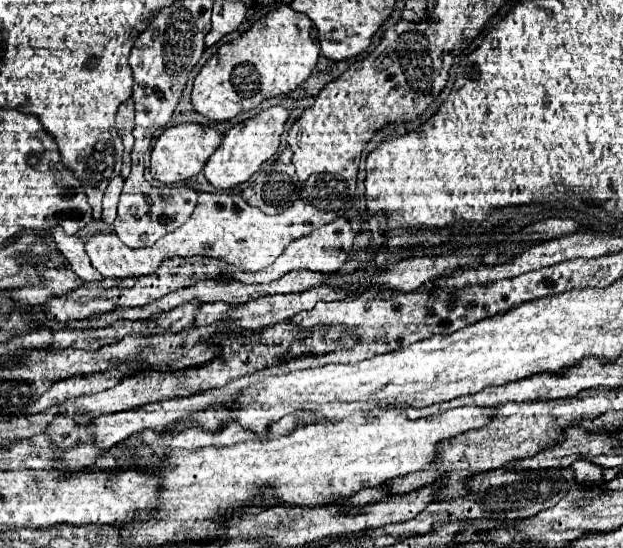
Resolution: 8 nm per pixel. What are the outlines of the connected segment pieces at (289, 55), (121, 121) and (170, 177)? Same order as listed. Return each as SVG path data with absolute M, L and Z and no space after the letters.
M279 5L277 9L263 15L237 39L221 45L217 53L207 59L207 63L201 67L201 71L193 81L193 91L191 91L193 109L203 117L207 117L209 121L229 121L243 111L255 109L263 99L275 95L287 95L289 91L297 89L311 75L317 57L319 57L319 45L315 43L313 37L313 23L303 13L293 11L289 5Z
M131 97L119 107L117 111L117 131L123 139L125 145L125 155L123 155L123 169L121 175L127 177L131 171L131 147L133 147L133 121L135 119L135 105L131 105Z
M179 123L175 127L167 127L161 137L157 139L155 147L151 149L151 175L153 179L161 183L179 183L185 181L199 171L203 171L207 159L211 153L219 147L221 143L221 133L217 133L209 125L199 125L199 123Z

